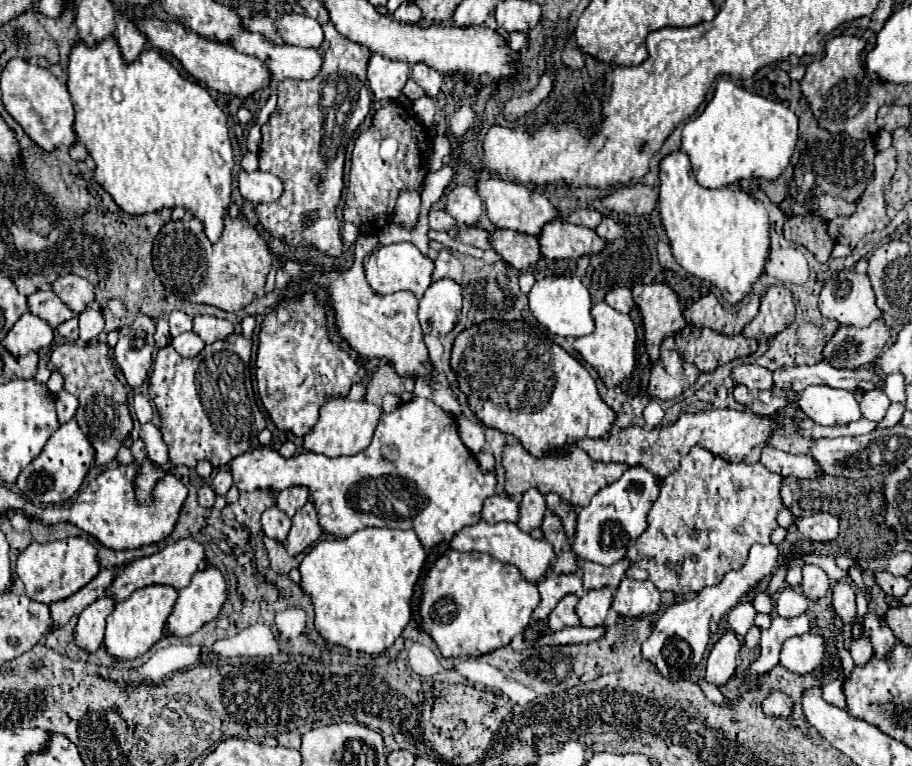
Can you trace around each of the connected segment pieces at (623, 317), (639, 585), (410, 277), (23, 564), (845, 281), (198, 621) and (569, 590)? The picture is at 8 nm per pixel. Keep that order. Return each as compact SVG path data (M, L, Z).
M600 302L592 308L592 316L596 322L596 328L592 334L576 338L574 350L598 372L602 382L612 388L618 386L624 378L628 378L636 364L636 326L628 314L616 312L606 302Z
M624 578L614 592L612 610L620 616L638 618L646 614L654 614L660 606L660 592L650 580L630 580Z
M398 242L398 244L388 244L388 246L376 246L370 254L368 260L364 262L364 272L370 288L378 294L392 294L398 290L410 290L416 294L416 298L422 298L426 288L432 282L432 260L424 256L414 244L410 242Z
M82 536L64 538L56 542L46 542L46 544L34 542L18 556L18 562L16 562L16 574L26 586L26 596L44 604L70 598L88 582L92 582L98 576L98 572L100 572L98 550Z
M840 270L834 276L830 276L824 282L822 294L820 294L820 312L826 318L832 318L840 324L848 324L848 326L856 326L856 328L866 328L870 326L876 318L882 316L880 308L874 302L874 292L868 280L868 274L858 274L854 270Z
M208 566L200 572L196 572L196 576L192 578L192 584L188 588L182 588L180 590L180 596L176 600L176 606L168 618L168 630L170 634L174 636L190 636L194 634L196 630L200 630L206 622L218 618L220 610L222 610L222 604L226 602L226 578L222 574L222 570L218 570L216 566Z
M550 572L540 584L540 604L534 610L532 618L534 620L546 620L548 614L556 608L556 602L560 598L564 598L566 594L576 594L576 596L584 596L584 588L582 588L582 574L574 572L574 574L556 574Z

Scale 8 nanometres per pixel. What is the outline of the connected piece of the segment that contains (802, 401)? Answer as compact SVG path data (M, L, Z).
M806 386L798 394L800 410L816 424L834 426L860 420L860 406L852 392L830 386Z

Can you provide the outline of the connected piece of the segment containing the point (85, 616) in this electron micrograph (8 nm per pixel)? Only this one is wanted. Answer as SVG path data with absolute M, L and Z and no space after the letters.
M112 594L102 596L94 604L90 604L80 616L76 624L76 644L86 652L94 652L104 642L106 618L114 610L116 600Z

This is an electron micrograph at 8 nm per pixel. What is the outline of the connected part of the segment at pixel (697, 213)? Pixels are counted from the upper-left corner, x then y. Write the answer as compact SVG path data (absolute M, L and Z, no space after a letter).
M678 150L660 162L658 212L676 262L720 288L728 304L738 304L764 272L770 248L768 212L760 200L728 188L708 190L694 180L688 156Z

